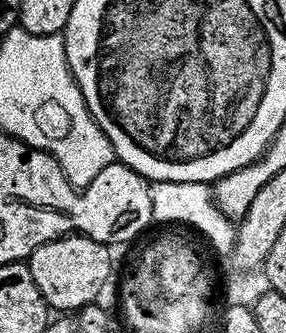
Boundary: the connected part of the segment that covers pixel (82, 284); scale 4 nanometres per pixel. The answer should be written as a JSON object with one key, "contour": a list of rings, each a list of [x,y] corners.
{"contour":[[[82,234],[58,236],[56,240],[37,246],[27,257],[25,263],[29,274],[33,274],[33,282],[37,282],[37,290],[41,290],[41,298],[45,298],[48,309],[59,314],[75,314],[87,304],[96,303],[100,299],[103,287],[111,276],[111,252],[106,244]]]}

